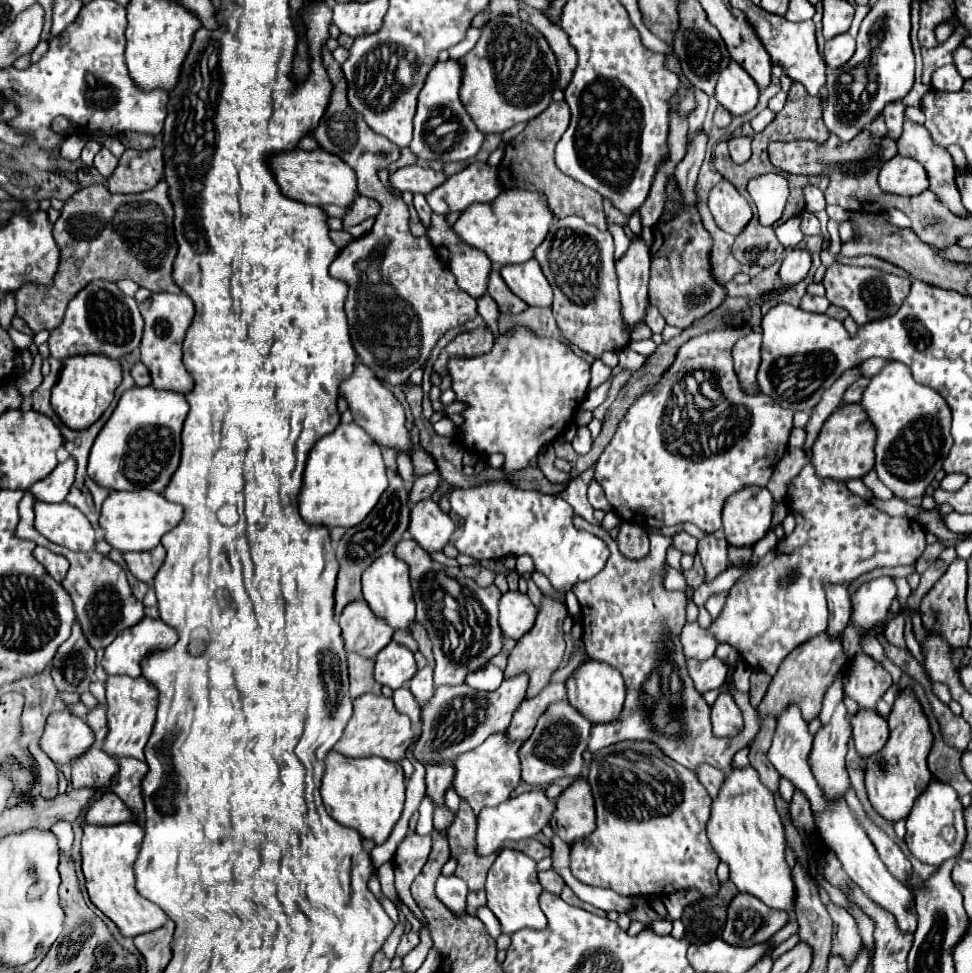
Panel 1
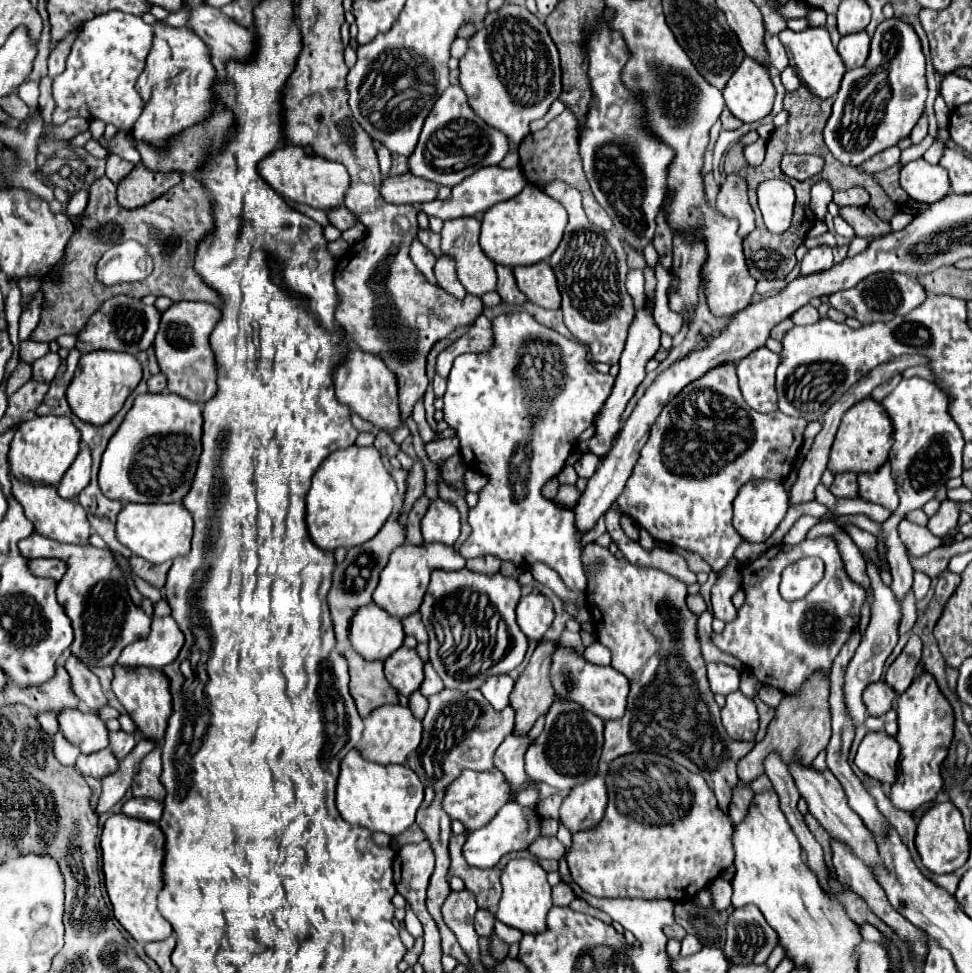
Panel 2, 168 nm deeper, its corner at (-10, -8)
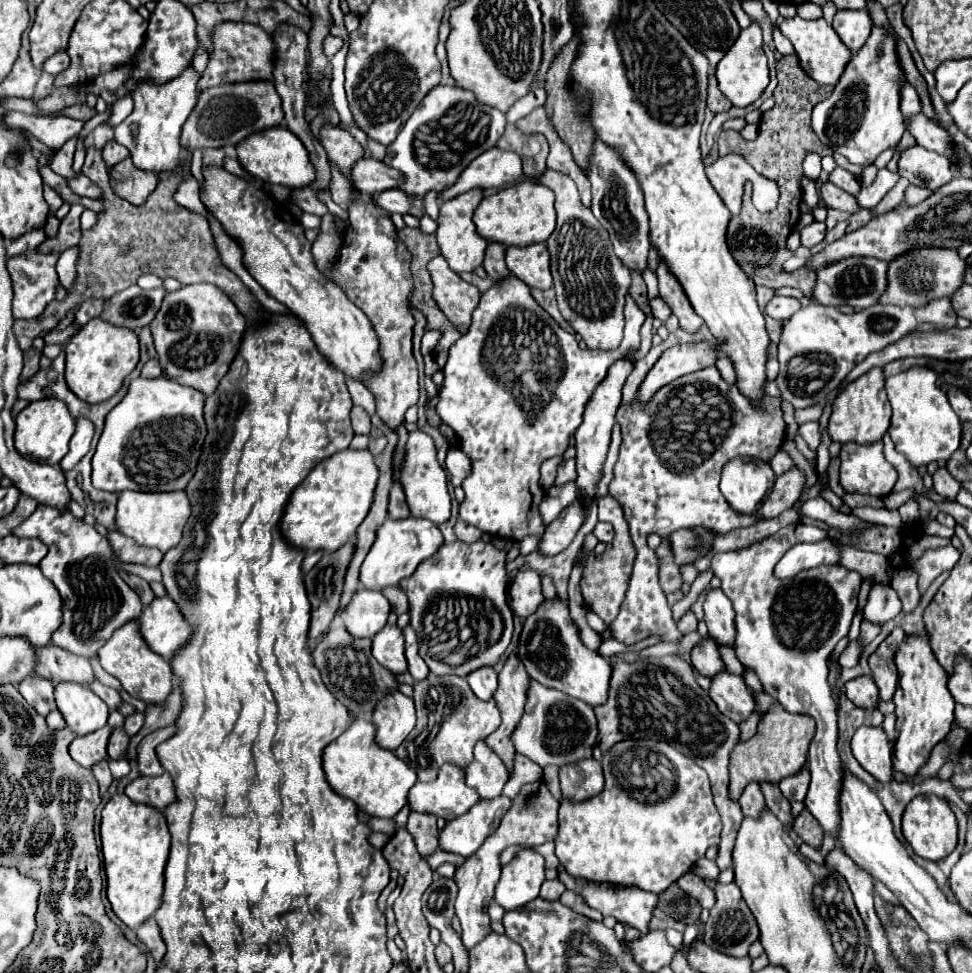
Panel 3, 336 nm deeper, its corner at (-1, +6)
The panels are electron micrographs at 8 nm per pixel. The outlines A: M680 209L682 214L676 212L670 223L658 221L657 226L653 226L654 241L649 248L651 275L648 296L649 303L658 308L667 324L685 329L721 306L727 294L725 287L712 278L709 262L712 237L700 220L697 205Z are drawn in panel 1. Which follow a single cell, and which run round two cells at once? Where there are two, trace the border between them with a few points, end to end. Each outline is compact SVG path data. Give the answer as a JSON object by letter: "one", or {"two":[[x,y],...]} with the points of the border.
{"A":"one"}

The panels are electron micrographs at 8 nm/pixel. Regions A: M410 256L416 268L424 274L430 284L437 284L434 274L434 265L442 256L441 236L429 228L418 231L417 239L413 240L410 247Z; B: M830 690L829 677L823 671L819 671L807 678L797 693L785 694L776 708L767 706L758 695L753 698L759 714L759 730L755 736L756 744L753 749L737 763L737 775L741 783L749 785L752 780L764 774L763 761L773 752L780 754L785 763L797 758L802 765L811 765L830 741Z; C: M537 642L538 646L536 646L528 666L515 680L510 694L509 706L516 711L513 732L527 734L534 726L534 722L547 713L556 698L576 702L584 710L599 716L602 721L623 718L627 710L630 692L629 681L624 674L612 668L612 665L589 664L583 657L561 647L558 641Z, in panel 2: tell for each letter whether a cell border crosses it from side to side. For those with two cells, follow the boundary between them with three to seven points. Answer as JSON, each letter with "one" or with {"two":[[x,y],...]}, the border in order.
{"A":{"two":[[416,239],[425,245],[437,258]]},"B":{"two":[[775,708],[774,715],[769,721],[763,737],[756,743]]},"C":{"two":[[561,647],[558,647],[551,656],[549,675],[552,689],[557,697]]}}

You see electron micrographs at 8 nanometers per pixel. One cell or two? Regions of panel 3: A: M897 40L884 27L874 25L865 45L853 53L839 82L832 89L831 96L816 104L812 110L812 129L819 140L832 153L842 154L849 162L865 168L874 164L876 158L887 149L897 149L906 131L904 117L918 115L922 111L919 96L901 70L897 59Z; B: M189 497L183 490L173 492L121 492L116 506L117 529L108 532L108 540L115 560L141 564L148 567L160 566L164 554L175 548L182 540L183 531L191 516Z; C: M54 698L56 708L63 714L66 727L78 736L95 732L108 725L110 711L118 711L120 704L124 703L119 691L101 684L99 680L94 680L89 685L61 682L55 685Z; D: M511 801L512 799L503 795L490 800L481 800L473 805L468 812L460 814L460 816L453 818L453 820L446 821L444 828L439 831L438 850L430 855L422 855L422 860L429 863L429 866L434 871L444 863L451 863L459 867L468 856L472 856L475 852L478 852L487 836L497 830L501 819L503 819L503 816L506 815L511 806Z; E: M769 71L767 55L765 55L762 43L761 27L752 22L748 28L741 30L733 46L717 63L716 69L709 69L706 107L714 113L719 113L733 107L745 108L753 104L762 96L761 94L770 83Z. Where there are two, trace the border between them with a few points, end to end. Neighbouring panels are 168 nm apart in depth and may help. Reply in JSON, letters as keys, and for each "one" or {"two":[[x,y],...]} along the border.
{"A":{"two":[[905,80],[899,90],[899,109],[904,116]]},"B":{"two":[[117,528],[136,543],[157,548],[163,555]]},"C":{"two":[[88,685],[99,698],[110,710]]},"D":{"two":[[438,849],[462,855],[466,858]]},"E":{"two":[[716,69],[717,87],[728,99],[732,107]]}}

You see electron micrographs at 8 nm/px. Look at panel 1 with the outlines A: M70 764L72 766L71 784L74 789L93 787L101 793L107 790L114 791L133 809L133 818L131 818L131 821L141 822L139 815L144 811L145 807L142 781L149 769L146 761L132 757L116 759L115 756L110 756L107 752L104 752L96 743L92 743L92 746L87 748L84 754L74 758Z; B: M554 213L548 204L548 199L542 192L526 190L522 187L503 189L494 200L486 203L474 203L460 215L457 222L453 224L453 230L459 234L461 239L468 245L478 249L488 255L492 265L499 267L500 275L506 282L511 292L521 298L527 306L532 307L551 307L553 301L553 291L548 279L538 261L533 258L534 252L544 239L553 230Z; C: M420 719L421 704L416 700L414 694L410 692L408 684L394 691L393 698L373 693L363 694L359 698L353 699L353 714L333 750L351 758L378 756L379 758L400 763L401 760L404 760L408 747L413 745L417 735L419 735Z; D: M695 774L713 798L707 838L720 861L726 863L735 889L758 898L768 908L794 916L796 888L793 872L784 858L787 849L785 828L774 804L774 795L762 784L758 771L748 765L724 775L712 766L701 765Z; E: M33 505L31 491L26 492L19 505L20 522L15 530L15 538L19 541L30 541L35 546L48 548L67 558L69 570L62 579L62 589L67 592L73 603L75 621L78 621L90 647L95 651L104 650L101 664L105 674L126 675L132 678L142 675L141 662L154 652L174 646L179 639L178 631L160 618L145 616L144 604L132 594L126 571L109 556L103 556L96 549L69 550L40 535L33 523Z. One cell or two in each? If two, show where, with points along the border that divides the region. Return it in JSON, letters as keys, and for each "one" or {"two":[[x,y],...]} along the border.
{"A":{"two":[[119,759],[118,770],[109,787],[110,789]]},"B":{"two":[[532,257],[519,263],[506,263],[499,267]]},"C":{"two":[[393,698],[394,707],[405,714],[417,728]]},"D":{"two":[[726,775],[720,787],[715,799]]},"E":{"two":[[145,616],[129,628],[124,629],[103,649]]}}

